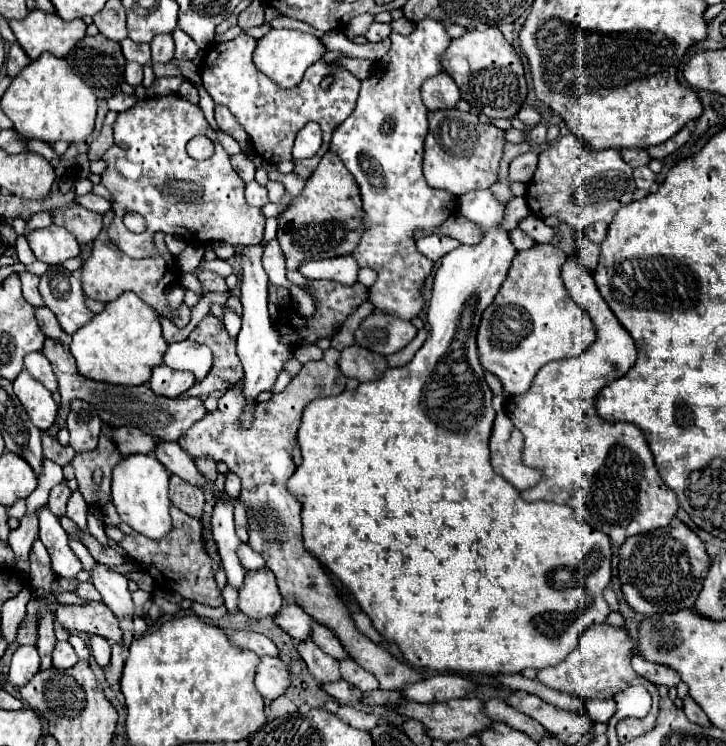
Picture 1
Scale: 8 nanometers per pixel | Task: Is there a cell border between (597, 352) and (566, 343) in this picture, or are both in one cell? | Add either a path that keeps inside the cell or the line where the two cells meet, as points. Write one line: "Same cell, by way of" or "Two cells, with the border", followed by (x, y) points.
Two cells, with the border (538, 371), (552, 361), (579, 357), (596, 340), (595, 324), (593, 324), (590, 314), (579, 306)

